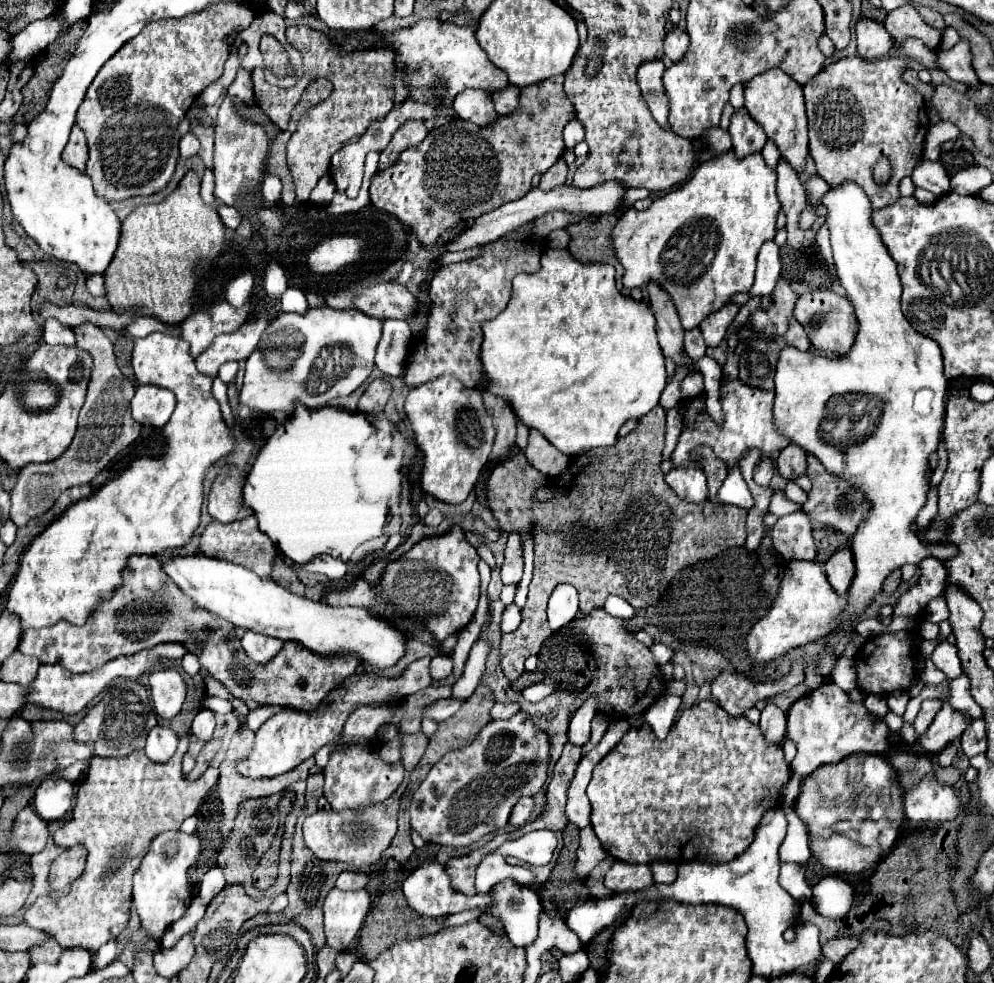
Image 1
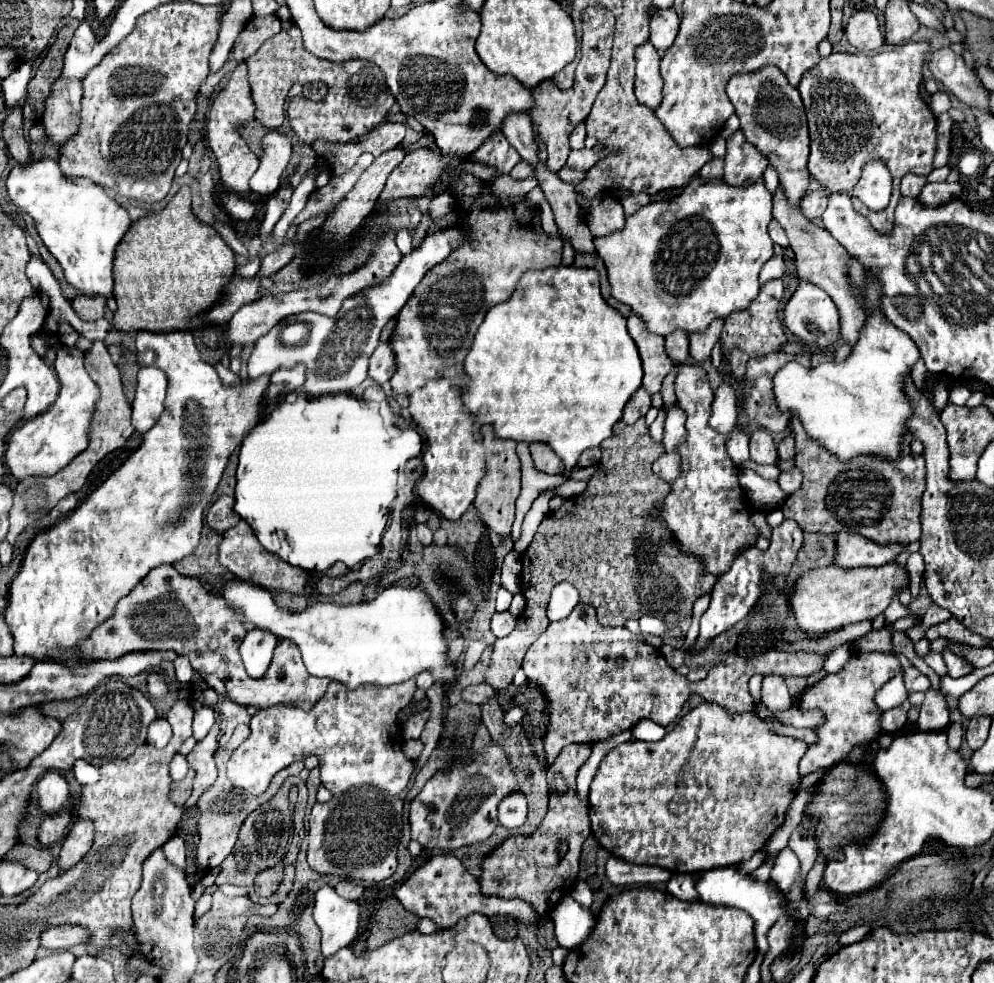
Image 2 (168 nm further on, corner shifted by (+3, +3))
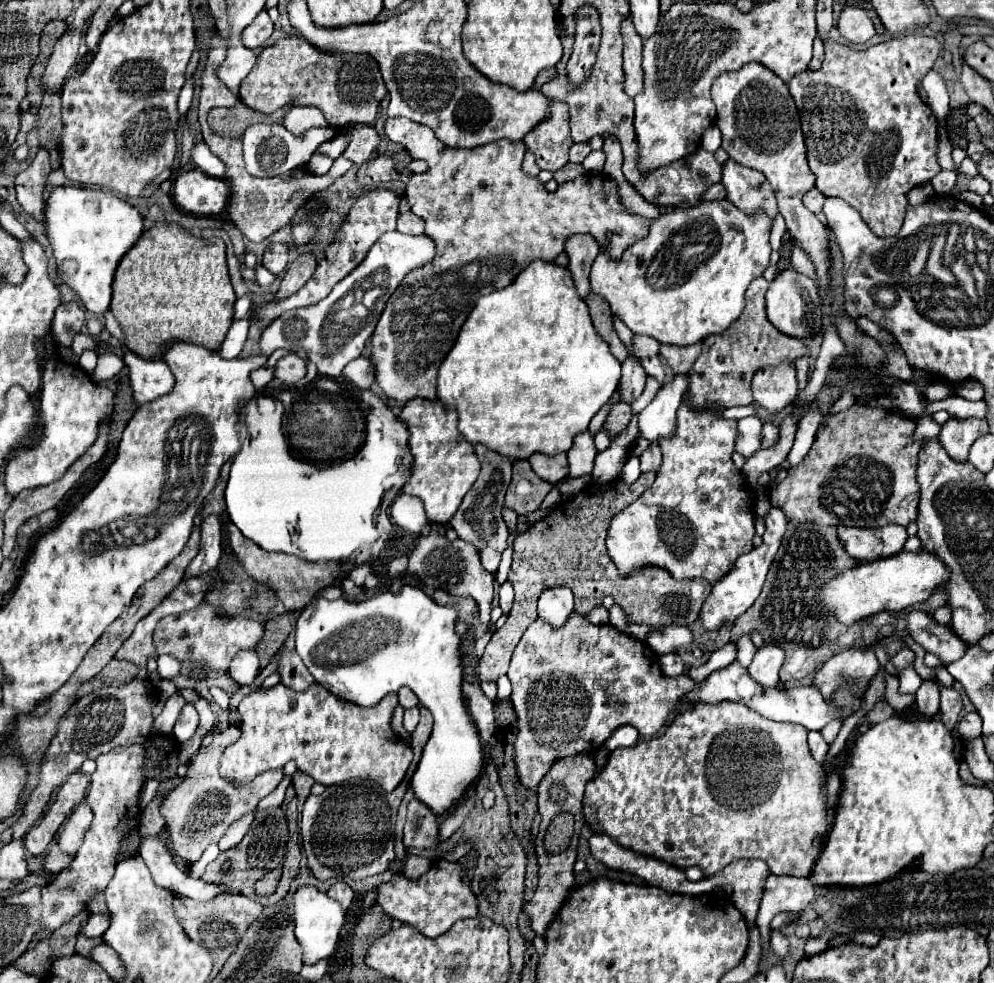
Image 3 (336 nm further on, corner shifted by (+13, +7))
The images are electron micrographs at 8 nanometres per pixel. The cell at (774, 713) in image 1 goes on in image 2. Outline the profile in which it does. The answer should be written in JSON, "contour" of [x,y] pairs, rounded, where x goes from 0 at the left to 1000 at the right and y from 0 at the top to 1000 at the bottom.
{"contour":[[[769,687],[767,691],[767,715],[777,723],[793,721],[799,711],[793,705],[789,689],[785,687]]]}

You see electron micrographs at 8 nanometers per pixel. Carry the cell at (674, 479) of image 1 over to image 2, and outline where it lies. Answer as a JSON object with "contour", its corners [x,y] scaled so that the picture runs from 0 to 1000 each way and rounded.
{"contour":[[[668,459],[668,461],[658,469],[656,479],[658,479],[664,487],[676,491],[676,487],[680,487],[680,483],[684,483],[684,463],[682,463],[680,459]]]}

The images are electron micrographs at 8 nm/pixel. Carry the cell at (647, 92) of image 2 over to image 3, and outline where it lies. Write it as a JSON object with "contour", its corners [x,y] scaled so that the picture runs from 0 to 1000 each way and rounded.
{"contour":[[[634,19],[626,23],[628,38],[628,93],[634,99],[646,95],[648,72],[646,72],[646,38],[640,34]]]}

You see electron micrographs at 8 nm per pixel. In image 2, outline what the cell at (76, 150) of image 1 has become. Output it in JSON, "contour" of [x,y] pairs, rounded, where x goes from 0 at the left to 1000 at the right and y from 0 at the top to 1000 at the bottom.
{"contour":[[[56,80],[52,84],[42,125],[46,129],[46,139],[58,145],[58,150],[62,150],[78,133],[80,101],[82,101],[82,84],[78,80],[72,82]]]}

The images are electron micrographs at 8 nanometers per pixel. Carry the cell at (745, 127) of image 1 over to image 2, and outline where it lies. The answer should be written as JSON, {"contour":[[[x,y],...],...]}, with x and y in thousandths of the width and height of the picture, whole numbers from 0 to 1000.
{"contour":[[[740,133],[732,141],[728,184],[738,190],[759,188],[771,174],[773,164],[748,141],[746,133]]]}

